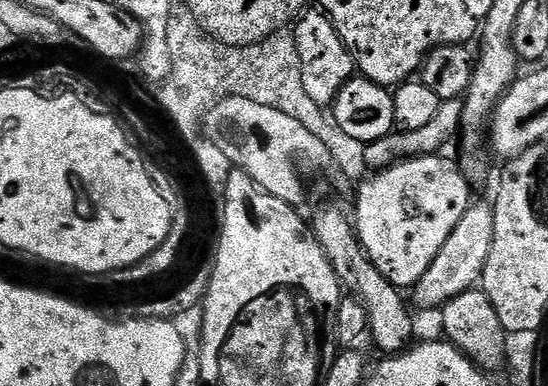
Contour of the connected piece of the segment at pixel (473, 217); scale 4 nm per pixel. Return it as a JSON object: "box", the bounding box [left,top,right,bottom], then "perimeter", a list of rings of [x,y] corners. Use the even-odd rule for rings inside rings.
{"box":[416,203,494,309],"perimeter":[[[471,203],[470,209],[460,218],[456,230],[440,246],[440,254],[428,266],[424,278],[416,285],[418,300],[426,308],[441,309],[456,294],[464,294],[468,289],[475,287],[482,279],[484,262],[488,262],[488,250],[492,250],[492,230],[494,229],[494,209],[489,203]]]}

